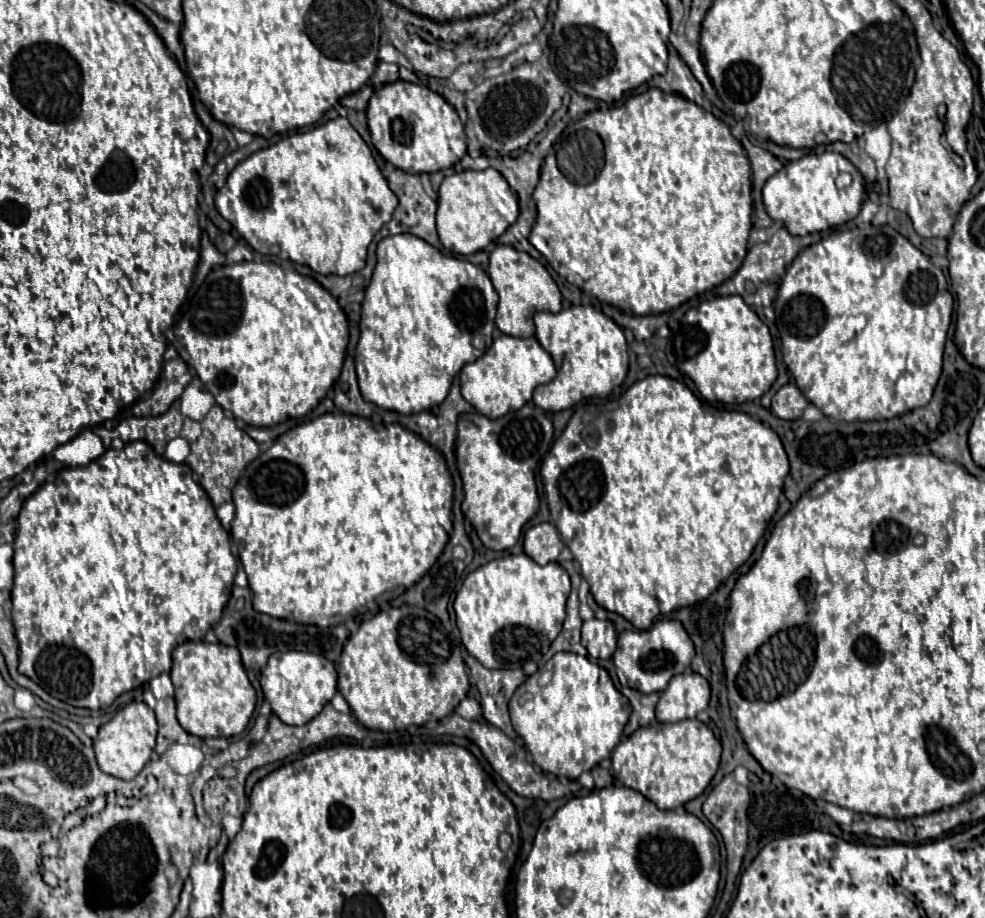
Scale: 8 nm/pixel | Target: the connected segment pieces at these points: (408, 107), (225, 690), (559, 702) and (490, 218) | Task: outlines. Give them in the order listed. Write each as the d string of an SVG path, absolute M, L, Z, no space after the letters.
M407 81L383 85L369 99L367 123L375 149L401 171L419 175L449 169L467 153L467 135L457 111L423 85Z
M203 641L183 643L173 651L171 679L175 687L177 719L187 733L201 739L243 733L255 709L255 689L247 679L237 647L225 647L223 643L211 645Z
M555 653L537 673L529 676L515 691L508 709L513 729L525 741L525 747L529 749L533 761L545 773L567 779L577 779L583 771L591 771L599 761L607 759L613 747L619 743L625 723L631 715L627 697L623 697L615 689L609 673L577 653Z
M495 169L463 171L445 177L439 187L437 205L439 239L443 247L455 255L471 255L483 251L519 217L517 195L513 195L503 175Z

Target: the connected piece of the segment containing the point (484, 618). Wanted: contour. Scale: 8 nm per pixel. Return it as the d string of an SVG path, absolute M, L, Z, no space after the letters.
M525 553L493 559L469 573L455 597L461 641L487 669L519 669L527 661L539 663L563 629L569 591L569 575L559 563L537 565Z

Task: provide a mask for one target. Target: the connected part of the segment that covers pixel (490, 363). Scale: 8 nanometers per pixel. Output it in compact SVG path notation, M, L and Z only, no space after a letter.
M499 335L493 345L473 363L467 363L461 369L461 395L471 403L481 415L497 419L505 413L521 409L531 397L537 385L549 383L555 377L557 369L551 355L539 345L535 337L519 339L509 335Z

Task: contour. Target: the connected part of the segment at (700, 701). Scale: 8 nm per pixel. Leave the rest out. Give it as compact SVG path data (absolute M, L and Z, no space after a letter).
M685 673L675 675L669 687L661 691L657 703L657 721L675 723L681 719L693 719L709 705L709 683L701 675Z

